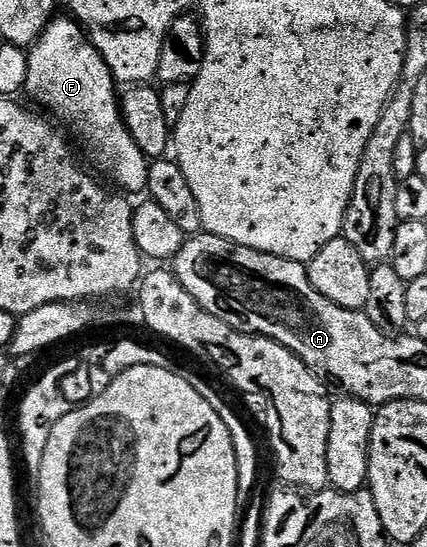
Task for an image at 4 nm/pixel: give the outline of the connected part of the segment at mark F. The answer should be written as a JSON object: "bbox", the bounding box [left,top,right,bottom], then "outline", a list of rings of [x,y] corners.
{"bbox":[26,17,149,191],"outline":[[[67,17],[52,18],[38,42],[30,47],[26,93],[48,106],[56,119],[72,122],[76,132],[87,141],[88,148],[99,157],[100,164],[120,182],[118,185],[124,191],[146,191],[149,159],[141,152],[123,120],[121,98],[118,93],[115,95],[115,77],[86,30],[74,17]]]}

